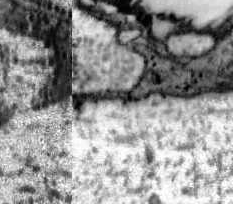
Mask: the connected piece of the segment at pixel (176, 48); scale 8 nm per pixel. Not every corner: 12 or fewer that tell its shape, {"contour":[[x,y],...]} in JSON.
{"contour":[[179,31],[165,39],[171,57],[201,57],[215,47],[209,31]]}

